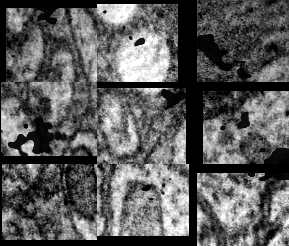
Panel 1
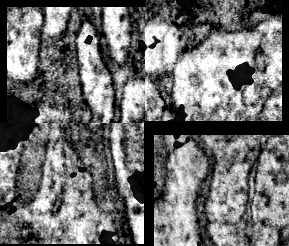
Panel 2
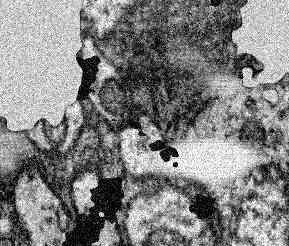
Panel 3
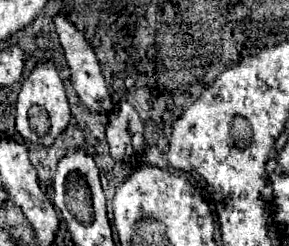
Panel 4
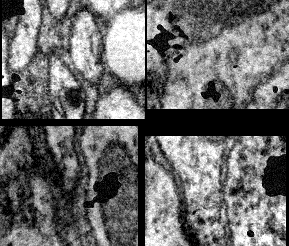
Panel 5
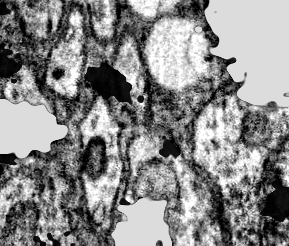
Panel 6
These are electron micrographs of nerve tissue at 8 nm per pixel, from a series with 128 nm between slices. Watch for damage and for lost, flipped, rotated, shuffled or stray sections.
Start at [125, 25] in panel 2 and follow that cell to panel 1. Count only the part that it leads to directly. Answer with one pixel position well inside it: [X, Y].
[118, 125]

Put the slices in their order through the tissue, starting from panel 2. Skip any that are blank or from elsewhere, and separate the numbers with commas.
2, 5, 6, 1, 4, 3

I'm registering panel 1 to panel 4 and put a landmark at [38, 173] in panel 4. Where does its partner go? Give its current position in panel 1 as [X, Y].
[46, 175]

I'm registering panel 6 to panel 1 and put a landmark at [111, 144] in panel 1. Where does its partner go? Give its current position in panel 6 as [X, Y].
[132, 132]

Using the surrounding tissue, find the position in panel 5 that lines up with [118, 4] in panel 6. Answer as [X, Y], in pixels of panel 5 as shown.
[73, 5]

